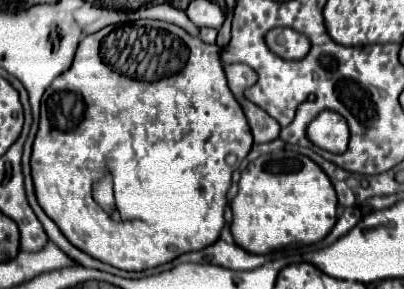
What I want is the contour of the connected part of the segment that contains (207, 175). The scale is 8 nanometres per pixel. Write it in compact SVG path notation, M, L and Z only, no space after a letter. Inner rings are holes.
M135 20L121 26L115 24L115 26L103 28L101 32L85 36L79 42L73 66L61 76L57 76L53 84L45 90L45 96L41 100L39 132L37 132L37 138L33 144L33 156L31 156L35 194L41 208L45 208L49 216L53 216L53 222L61 228L61 232L65 232L67 240L73 242L79 250L121 270L147 270L147 268L155 268L159 264L171 262L183 252L207 248L209 244L215 244L219 240L221 228L225 226L223 212L227 206L227 190L231 186L231 174L233 174L233 166L227 162L227 158L229 154L233 154L237 158L237 164L241 164L253 146L253 134L249 132L249 124L245 120L245 114L241 112L241 106L237 104L233 92L227 86L219 52L221 48L217 44L213 46L205 44L201 38L189 36L183 28L177 28L175 24L157 22L157 20ZM107 174L111 174L113 178L115 210L119 212L119 221L113 220L111 214L105 212L91 194L93 186L99 180L103 180Z

